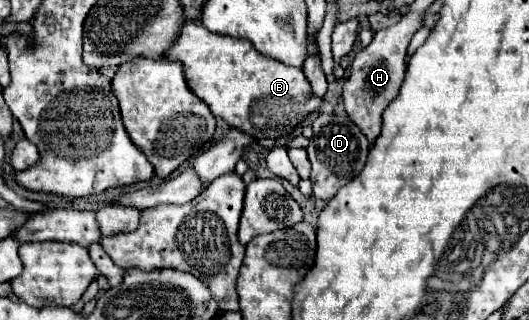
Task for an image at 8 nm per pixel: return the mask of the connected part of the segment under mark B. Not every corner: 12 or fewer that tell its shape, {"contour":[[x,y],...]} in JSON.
{"contour":[[187,21],[167,59],[215,117],[279,139],[319,111],[301,69]]}

